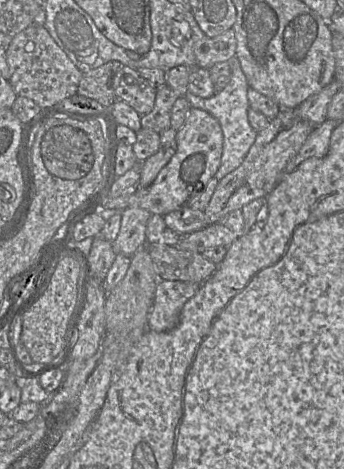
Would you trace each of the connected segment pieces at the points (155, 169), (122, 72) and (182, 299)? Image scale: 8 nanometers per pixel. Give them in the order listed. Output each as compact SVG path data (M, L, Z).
M170 127L159 134L160 147L158 151L145 161L140 162L140 188L148 188L176 152L177 131Z
M123 65L113 77L113 88L117 100L125 101L140 115L149 113L154 107L157 88L137 69Z
M159 280L149 313L148 329L167 332L176 328L183 306L199 291L201 285L202 283Z

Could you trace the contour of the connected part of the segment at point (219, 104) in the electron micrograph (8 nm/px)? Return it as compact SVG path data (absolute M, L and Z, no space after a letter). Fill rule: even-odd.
M236 56L227 62L232 68L231 79L220 92L211 97L202 98L188 91L185 96L191 107L207 111L217 119L221 126L223 150L219 169L214 176L219 180L235 170L242 163L257 136L257 132L251 127L248 120L248 109L250 106L248 100L249 85L246 76Z

